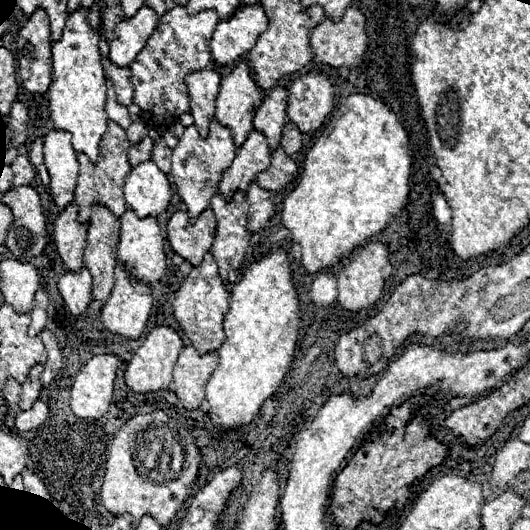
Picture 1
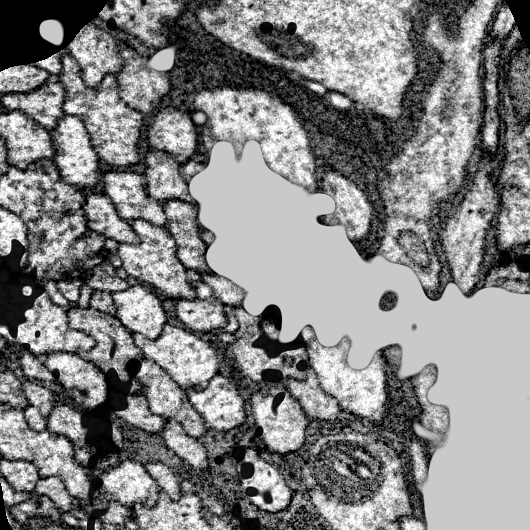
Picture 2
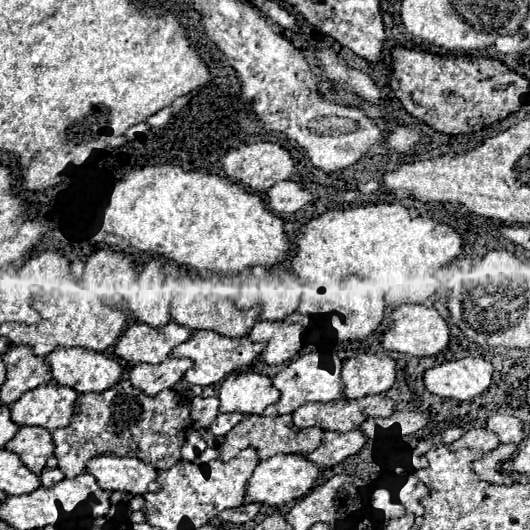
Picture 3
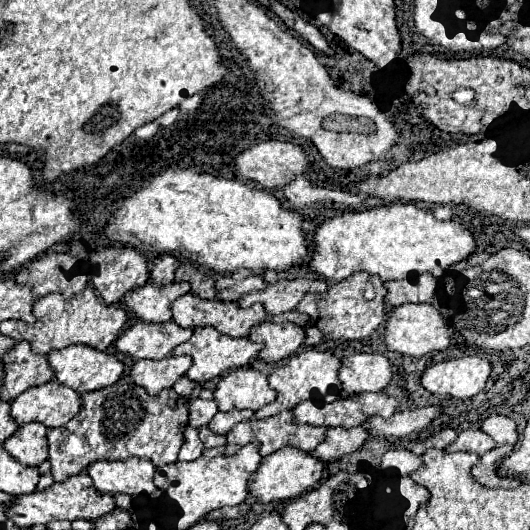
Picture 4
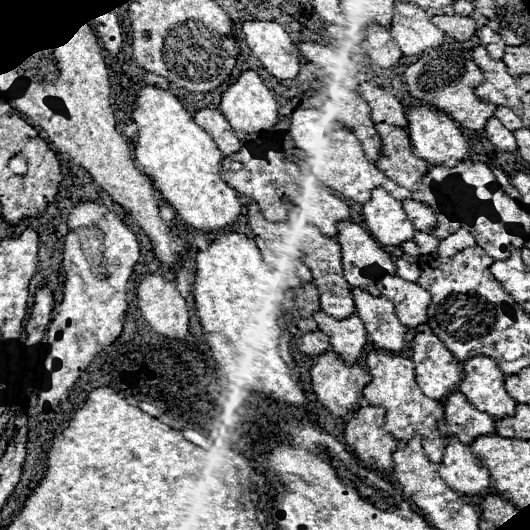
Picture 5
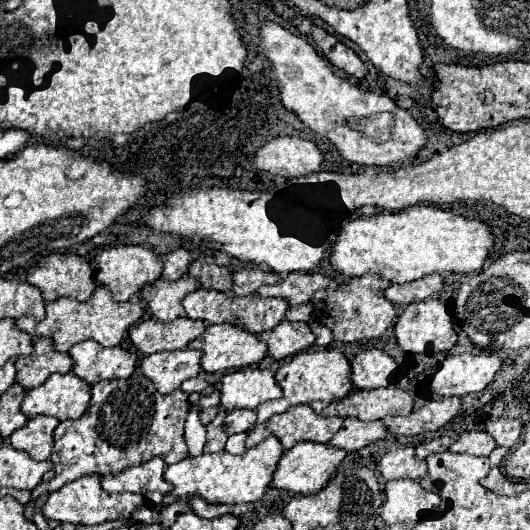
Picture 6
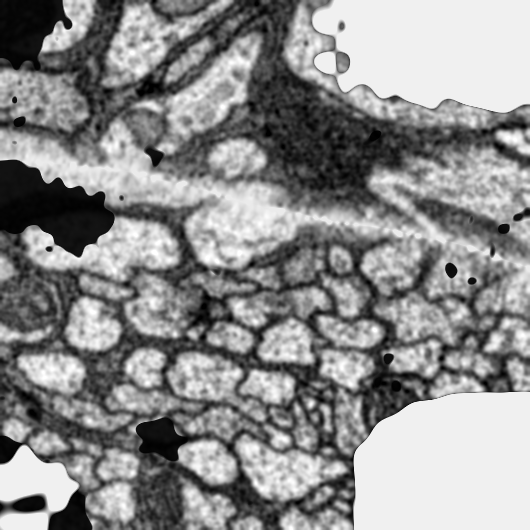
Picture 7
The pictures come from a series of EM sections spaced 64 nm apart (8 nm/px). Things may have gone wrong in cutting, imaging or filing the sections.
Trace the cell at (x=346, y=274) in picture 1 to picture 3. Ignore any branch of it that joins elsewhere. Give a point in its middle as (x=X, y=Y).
(x=258, y=166)

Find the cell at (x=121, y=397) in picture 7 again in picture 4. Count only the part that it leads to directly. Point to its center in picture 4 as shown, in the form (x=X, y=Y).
(x=354, y=412)

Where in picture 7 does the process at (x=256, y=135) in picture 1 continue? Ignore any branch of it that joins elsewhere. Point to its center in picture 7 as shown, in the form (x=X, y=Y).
(x=254, y=312)

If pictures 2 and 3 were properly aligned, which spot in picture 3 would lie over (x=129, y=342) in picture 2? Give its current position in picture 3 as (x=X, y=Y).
(x=267, y=421)

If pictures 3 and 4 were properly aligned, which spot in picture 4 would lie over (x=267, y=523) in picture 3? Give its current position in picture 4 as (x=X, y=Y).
(x=262, y=523)

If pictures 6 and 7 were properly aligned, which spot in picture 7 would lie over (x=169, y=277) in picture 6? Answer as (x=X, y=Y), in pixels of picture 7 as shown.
(x=353, y=275)

